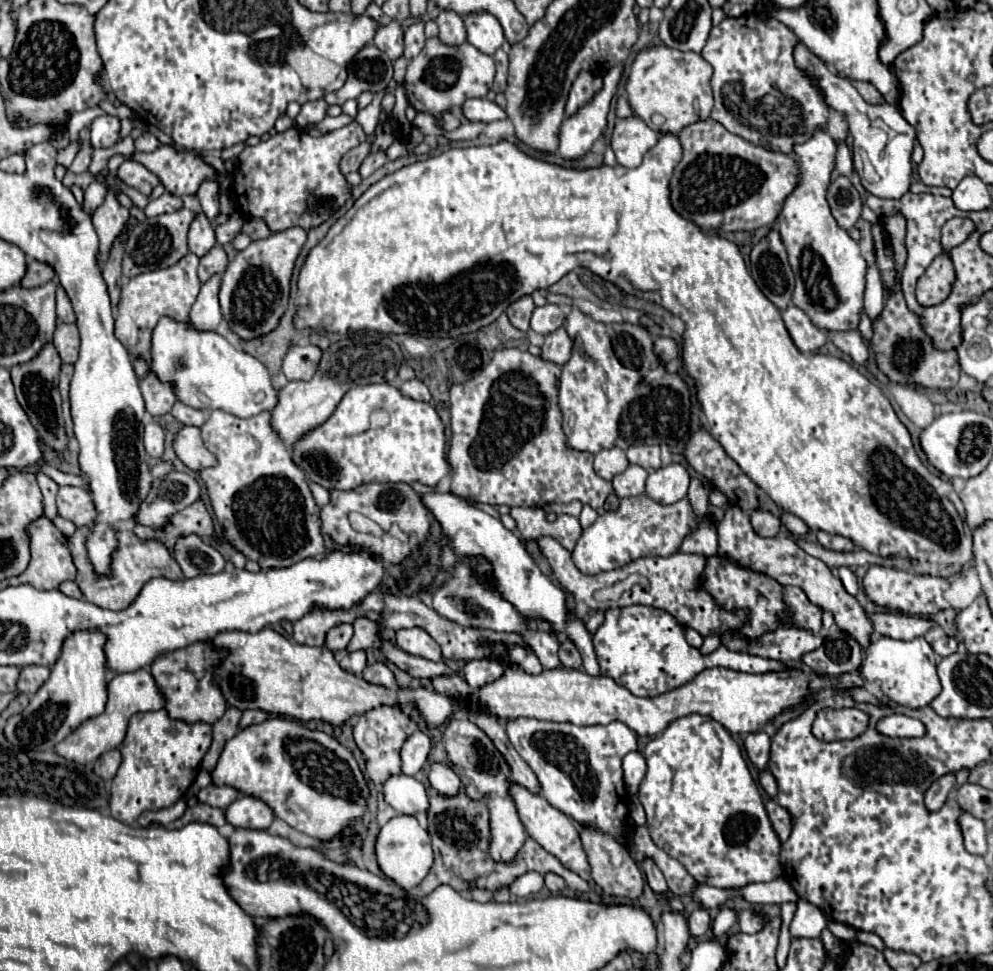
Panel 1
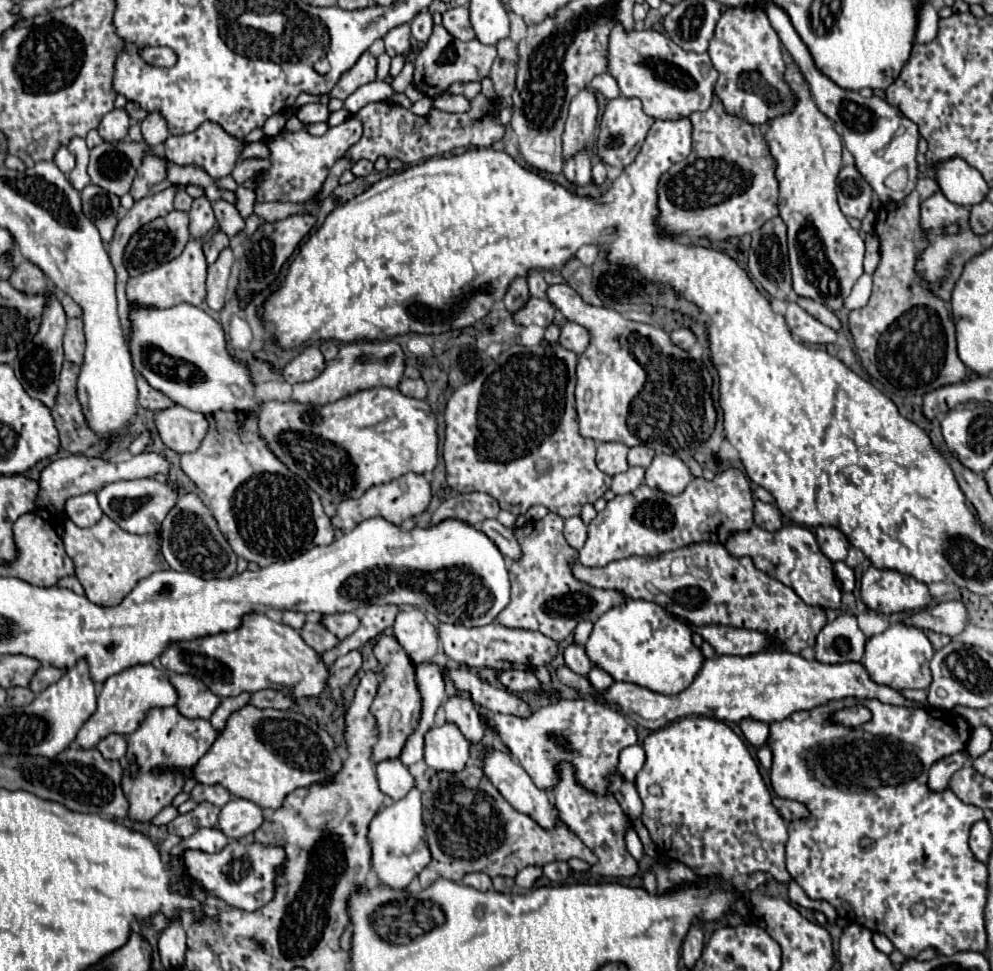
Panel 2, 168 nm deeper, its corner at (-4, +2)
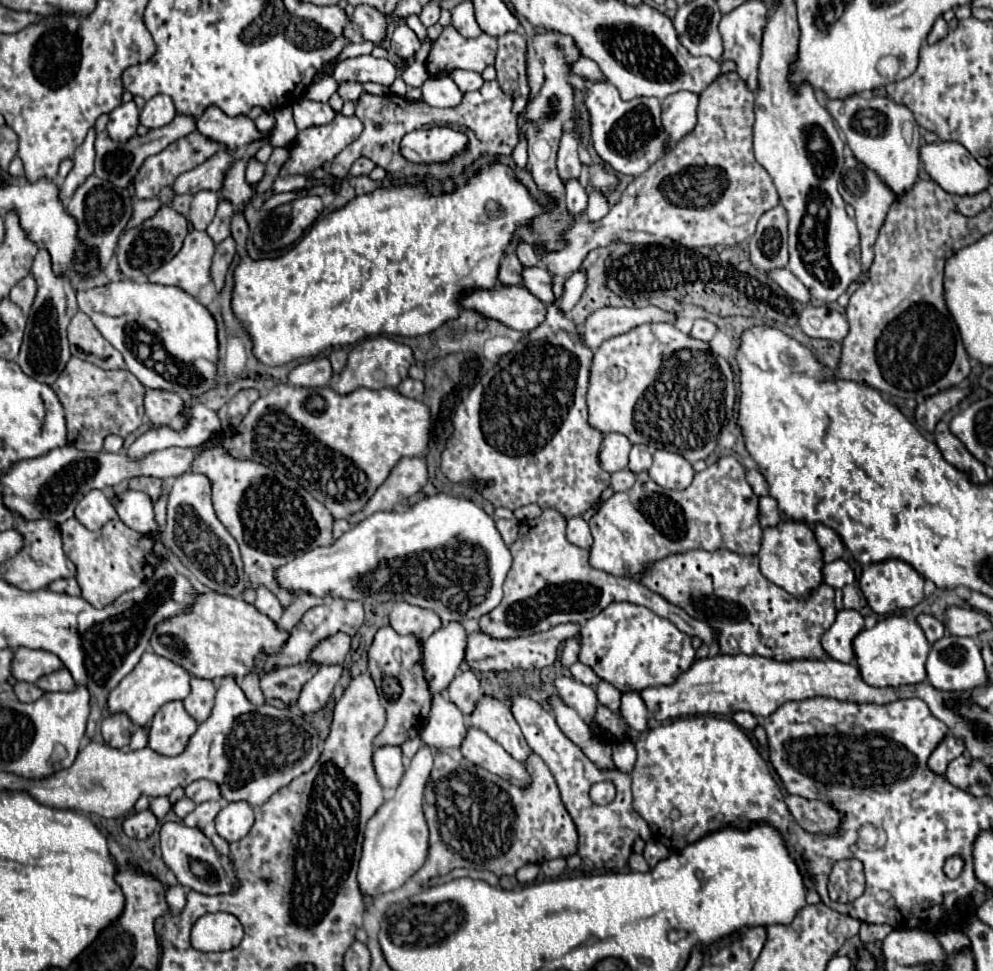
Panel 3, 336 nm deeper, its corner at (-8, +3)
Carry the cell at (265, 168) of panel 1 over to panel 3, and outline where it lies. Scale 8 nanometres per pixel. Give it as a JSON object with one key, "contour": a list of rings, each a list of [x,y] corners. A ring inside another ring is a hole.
{"contour":[[[336,113],[334,121],[320,125],[320,127],[308,127],[304,131],[298,131],[298,137],[294,139],[294,145],[290,147],[290,159],[284,163],[280,175],[288,177],[288,175],[308,175],[310,171],[330,163],[346,145],[350,145],[352,141],[358,139],[358,135],[362,133],[362,121],[356,115],[342,115]]]}

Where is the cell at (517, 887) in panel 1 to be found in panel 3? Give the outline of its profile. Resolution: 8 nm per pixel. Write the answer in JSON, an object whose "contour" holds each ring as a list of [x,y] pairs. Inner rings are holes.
{"contour":[[[530,863],[530,865],[524,865],[522,869],[518,869],[518,873],[516,873],[516,879],[520,881],[520,883],[532,883],[534,879],[536,879],[536,875],[538,875],[538,871],[540,871],[540,865],[538,863]]]}

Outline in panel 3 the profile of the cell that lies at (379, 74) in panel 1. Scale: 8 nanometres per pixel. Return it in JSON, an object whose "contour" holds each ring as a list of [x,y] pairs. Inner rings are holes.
{"contour":[[[360,55],[338,63],[332,71],[336,81],[374,81],[380,85],[392,85],[396,79],[396,69],[388,59],[376,59],[372,55]]]}

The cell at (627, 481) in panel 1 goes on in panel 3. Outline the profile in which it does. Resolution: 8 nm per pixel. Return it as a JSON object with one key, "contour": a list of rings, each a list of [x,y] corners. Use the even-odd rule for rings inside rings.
{"contour":[[[622,469],[622,471],[612,473],[612,483],[610,483],[610,487],[612,487],[614,491],[628,491],[628,489],[634,485],[634,481],[636,481],[636,475],[630,473],[630,469]]]}

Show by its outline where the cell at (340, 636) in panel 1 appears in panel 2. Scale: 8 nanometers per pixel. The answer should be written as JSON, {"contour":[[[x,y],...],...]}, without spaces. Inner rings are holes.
{"contour":[[[348,612],[348,614],[332,614],[332,616],[322,616],[322,622],[324,626],[334,634],[338,636],[338,640],[344,640],[348,638],[360,624],[358,616],[354,612]]]}

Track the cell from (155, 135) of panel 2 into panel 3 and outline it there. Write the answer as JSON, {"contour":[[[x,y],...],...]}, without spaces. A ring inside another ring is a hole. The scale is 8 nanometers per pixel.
{"contour":[[[154,95],[152,99],[146,101],[142,113],[140,113],[140,123],[148,129],[156,129],[162,125],[168,125],[176,117],[174,103],[168,95]]]}

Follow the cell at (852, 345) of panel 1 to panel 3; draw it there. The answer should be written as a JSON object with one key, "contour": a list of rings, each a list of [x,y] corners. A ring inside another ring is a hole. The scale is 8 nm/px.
{"contour":[[[772,269],[772,271],[768,271],[768,275],[770,275],[786,293],[790,293],[790,297],[794,297],[796,301],[810,303],[808,289],[806,289],[788,269]]]}

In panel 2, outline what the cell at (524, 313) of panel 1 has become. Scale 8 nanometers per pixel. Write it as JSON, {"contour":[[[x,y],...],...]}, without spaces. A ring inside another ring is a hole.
{"contour":[[[516,278],[516,280],[510,284],[510,290],[506,292],[504,304],[506,304],[506,308],[514,314],[514,312],[518,312],[518,310],[528,302],[528,298],[530,298],[530,294],[528,294],[526,278]]]}

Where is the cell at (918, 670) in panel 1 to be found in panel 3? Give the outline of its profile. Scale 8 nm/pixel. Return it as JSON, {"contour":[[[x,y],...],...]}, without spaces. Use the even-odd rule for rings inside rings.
{"contour":[[[888,615],[880,619],[872,629],[862,629],[854,641],[854,655],[862,679],[872,687],[900,687],[916,685],[926,679],[926,653],[930,653],[930,643],[926,641],[922,629],[916,621],[908,621],[904,615]]]}

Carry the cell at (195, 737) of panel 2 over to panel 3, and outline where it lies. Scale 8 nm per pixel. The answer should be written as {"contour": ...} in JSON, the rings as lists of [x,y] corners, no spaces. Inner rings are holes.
{"contour":[[[170,701],[150,721],[148,747],[160,755],[178,755],[194,729],[198,729],[198,723],[186,713],[182,701]]]}

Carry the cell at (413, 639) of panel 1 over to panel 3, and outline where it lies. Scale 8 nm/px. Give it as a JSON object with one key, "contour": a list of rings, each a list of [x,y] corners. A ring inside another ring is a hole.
{"contour":[[[398,601],[390,611],[390,625],[396,633],[400,635],[414,633],[424,643],[426,637],[430,637],[430,633],[434,633],[434,629],[438,629],[438,625],[442,623],[434,611],[410,605],[406,601]]]}

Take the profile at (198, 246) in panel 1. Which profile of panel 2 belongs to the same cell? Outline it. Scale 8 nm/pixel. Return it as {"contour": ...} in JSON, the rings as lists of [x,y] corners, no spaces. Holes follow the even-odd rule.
{"contour":[[[206,196],[196,198],[192,204],[192,210],[190,210],[190,234],[192,234],[192,238],[202,240],[212,230],[214,224],[216,224],[216,218],[214,218],[210,200]]]}

